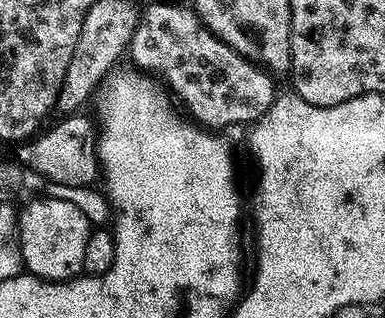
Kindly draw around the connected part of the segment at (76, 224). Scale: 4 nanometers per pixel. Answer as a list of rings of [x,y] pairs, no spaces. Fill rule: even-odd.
[[[48,196],[35,198],[24,210],[17,214],[17,237],[19,239],[19,255],[23,258],[26,273],[35,278],[43,278],[46,282],[70,282],[83,274],[85,264],[85,244],[89,240],[93,226],[73,203]]]

